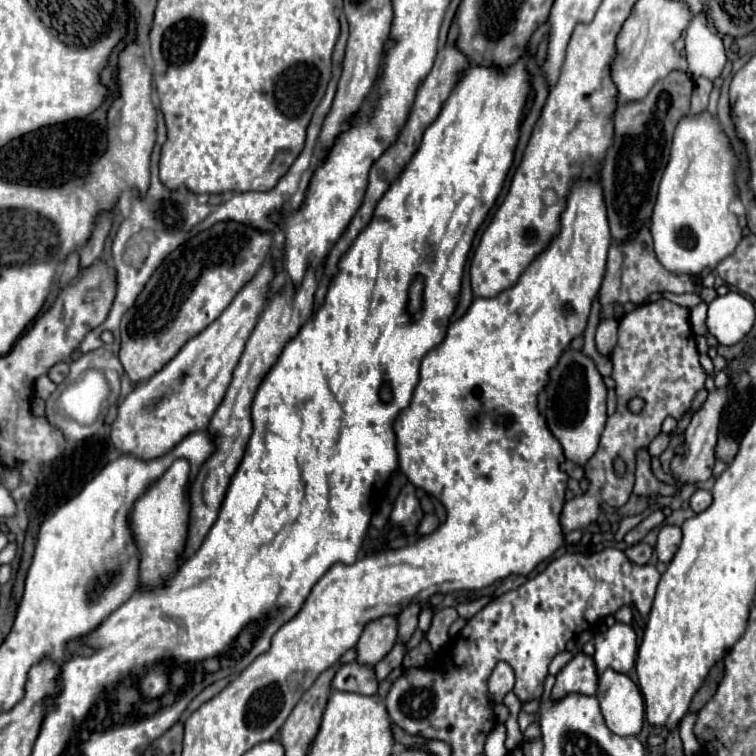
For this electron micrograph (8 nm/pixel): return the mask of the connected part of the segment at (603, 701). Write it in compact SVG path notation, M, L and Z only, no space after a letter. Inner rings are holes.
M612 670L598 682L598 700L608 728L618 736L636 736L644 724L644 700L638 686Z

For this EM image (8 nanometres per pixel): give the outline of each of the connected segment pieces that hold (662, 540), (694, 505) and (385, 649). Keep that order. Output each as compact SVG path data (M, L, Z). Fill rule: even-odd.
M662 526L662 530L658 532L658 544L656 544L656 556L660 562L668 564L682 540L682 530L678 526Z
M696 490L690 498L690 508L698 514L702 510L706 510L712 504L712 494L708 490Z
M380 616L366 624L358 640L358 662L376 666L396 644L398 616Z

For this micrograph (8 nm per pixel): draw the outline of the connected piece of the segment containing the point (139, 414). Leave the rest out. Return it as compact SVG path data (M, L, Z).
M266 262L258 274L236 294L232 304L204 332L184 344L184 348L150 380L138 384L118 408L118 418L112 424L110 440L120 452L134 454L142 460L152 460L170 452L184 436L196 430L206 430L214 416L232 372L242 356L244 344L252 334L258 316L264 310L266 294L274 278L272 266Z

